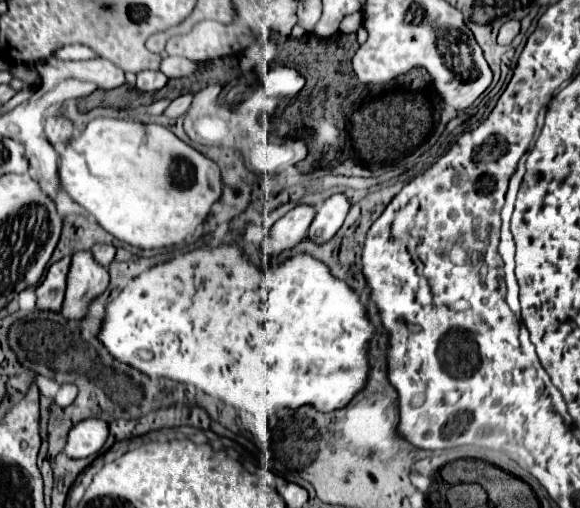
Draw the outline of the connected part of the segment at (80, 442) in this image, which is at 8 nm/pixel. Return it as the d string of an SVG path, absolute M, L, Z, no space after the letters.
M86 419L70 431L64 451L72 459L90 457L102 449L106 439L108 439L108 423L102 423L100 419Z

